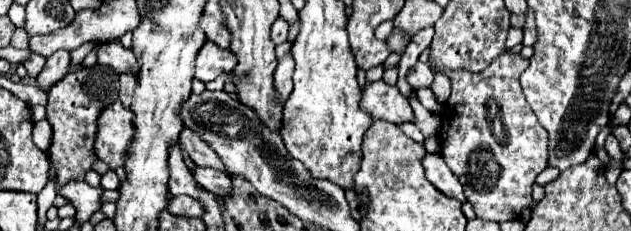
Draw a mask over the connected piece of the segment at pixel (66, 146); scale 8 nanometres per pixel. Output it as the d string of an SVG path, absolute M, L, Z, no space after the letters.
M96 64L92 68L78 68L66 74L62 82L54 84L48 90L48 122L52 126L52 144L48 148L50 158L50 180L56 180L56 186L62 188L70 180L84 180L86 172L92 170L92 164L98 160L94 152L98 118L104 108L118 100L118 74L110 66Z

